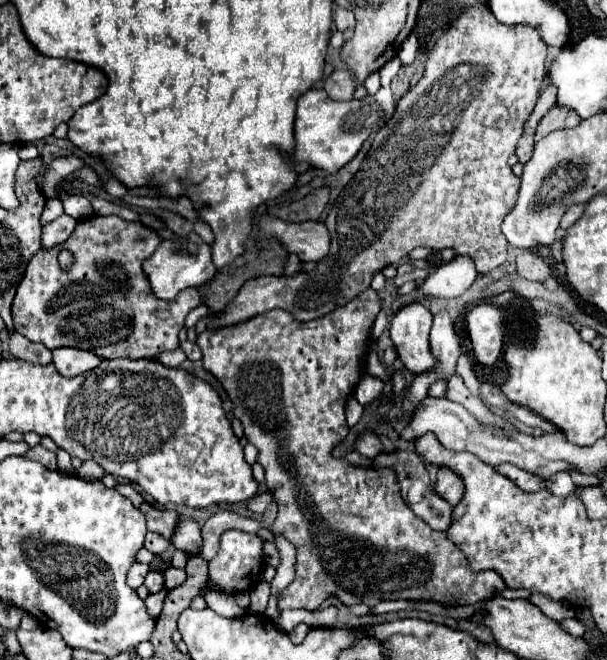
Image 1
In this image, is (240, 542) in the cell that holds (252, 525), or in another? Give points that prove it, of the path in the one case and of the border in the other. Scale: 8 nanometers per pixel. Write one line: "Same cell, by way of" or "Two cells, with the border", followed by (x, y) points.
Two cells, with the border (208, 562), (219, 552), (221, 535), (225, 531), (234, 529), (256, 534)

